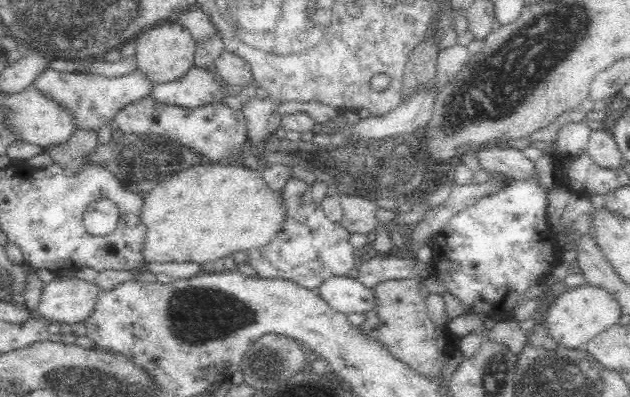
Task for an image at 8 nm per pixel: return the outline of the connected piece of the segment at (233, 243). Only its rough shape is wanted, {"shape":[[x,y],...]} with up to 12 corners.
{"shape":[[191,166],[144,196],[148,263],[266,247],[287,204],[261,170]]}

